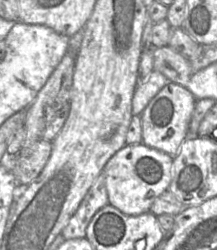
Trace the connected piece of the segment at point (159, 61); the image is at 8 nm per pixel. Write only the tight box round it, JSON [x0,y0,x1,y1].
[152,45,194,88]

